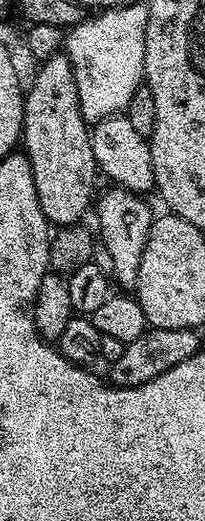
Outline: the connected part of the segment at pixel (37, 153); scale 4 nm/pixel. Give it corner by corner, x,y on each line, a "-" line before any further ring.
65,53
45,59
25,87
22,103
22,136
26,159
36,180
40,208
55,227
81,223
86,209
95,201
94,181
100,178
90,143
91,127
82,118
76,92
76,76

